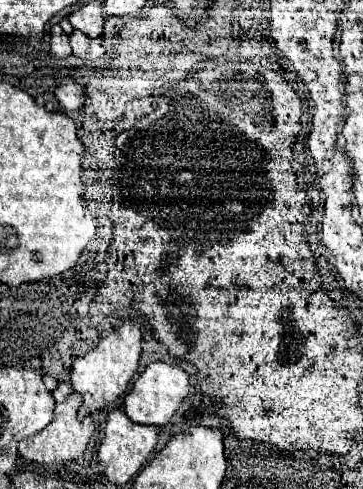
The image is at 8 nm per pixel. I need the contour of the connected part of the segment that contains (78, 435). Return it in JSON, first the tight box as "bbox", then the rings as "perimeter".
{"bbox":[19,392,93,464],"perimeter":[[[71,392],[65,402],[57,402],[55,404],[55,416],[53,416],[51,424],[47,428],[43,428],[39,434],[23,438],[19,442],[19,454],[25,460],[39,462],[39,464],[57,464],[57,462],[79,458],[85,452],[87,442],[93,434],[93,420],[91,418],[83,418],[83,420],[77,418],[77,410],[81,404],[83,404],[83,398],[77,392]]]}

